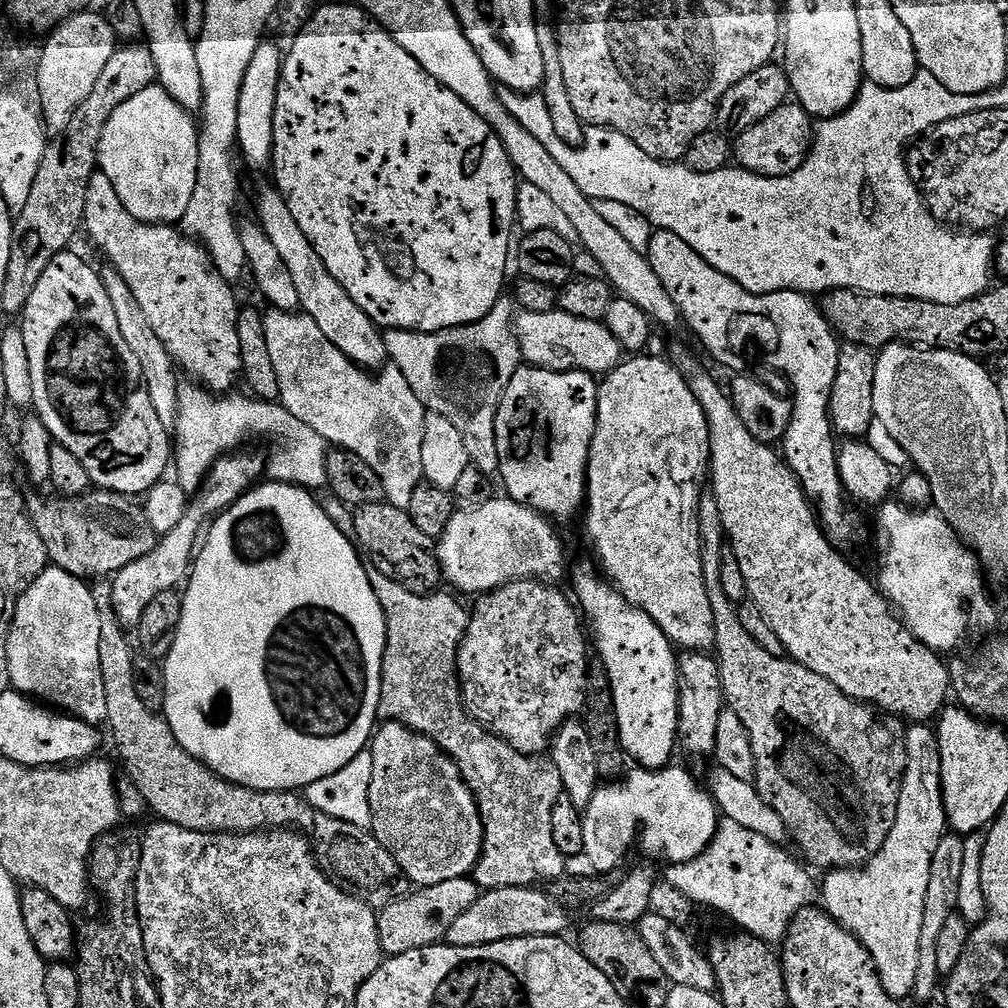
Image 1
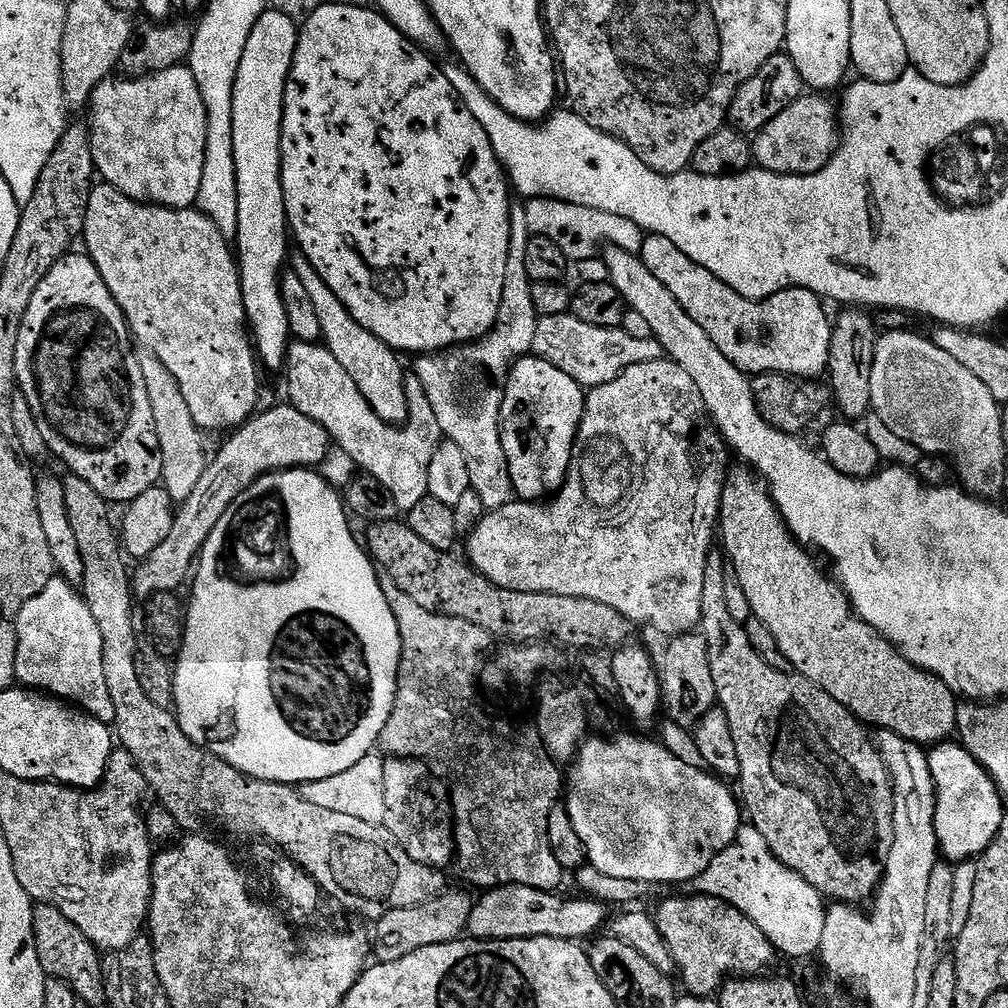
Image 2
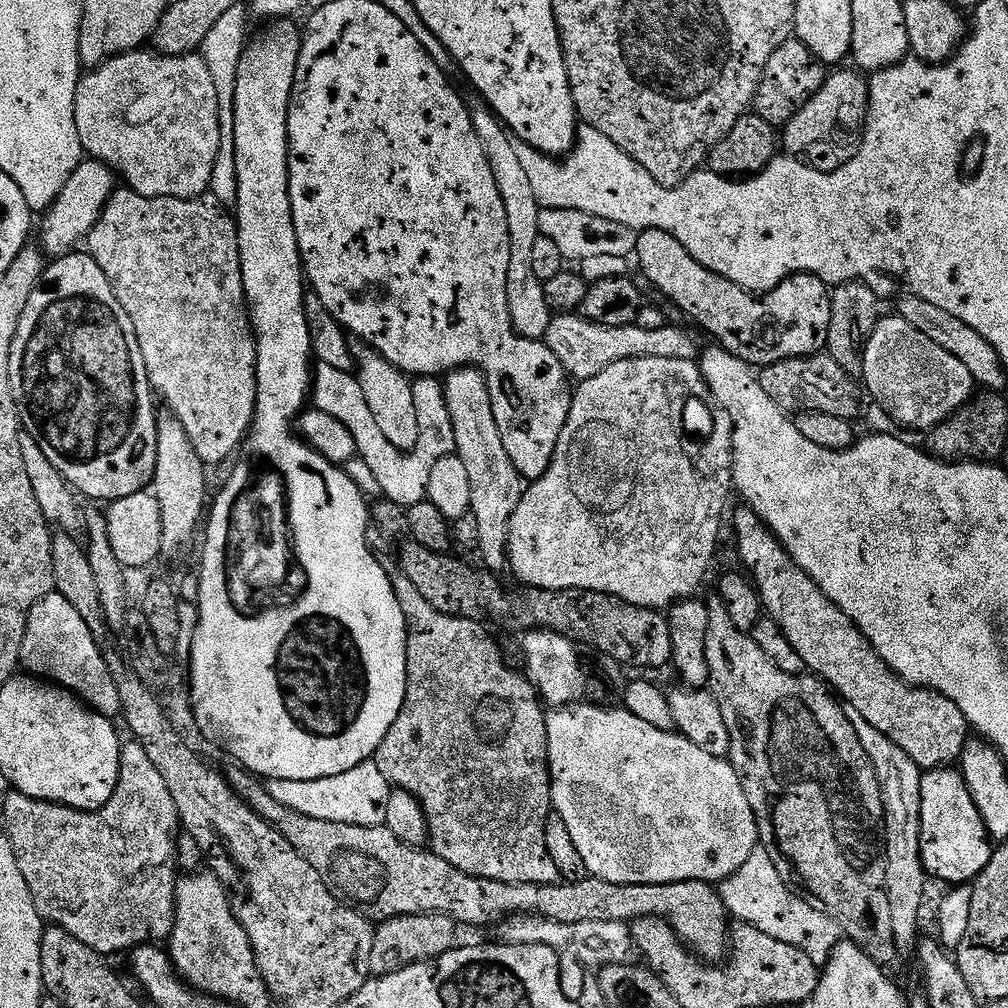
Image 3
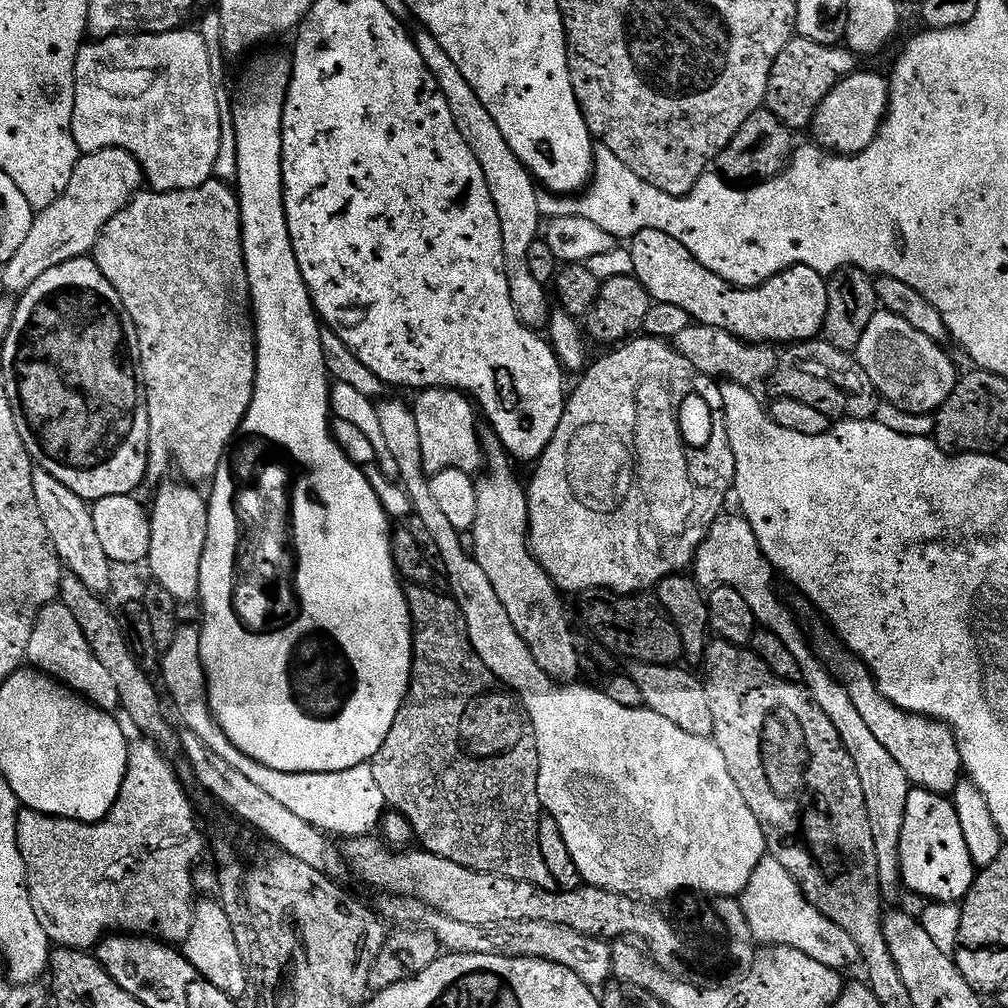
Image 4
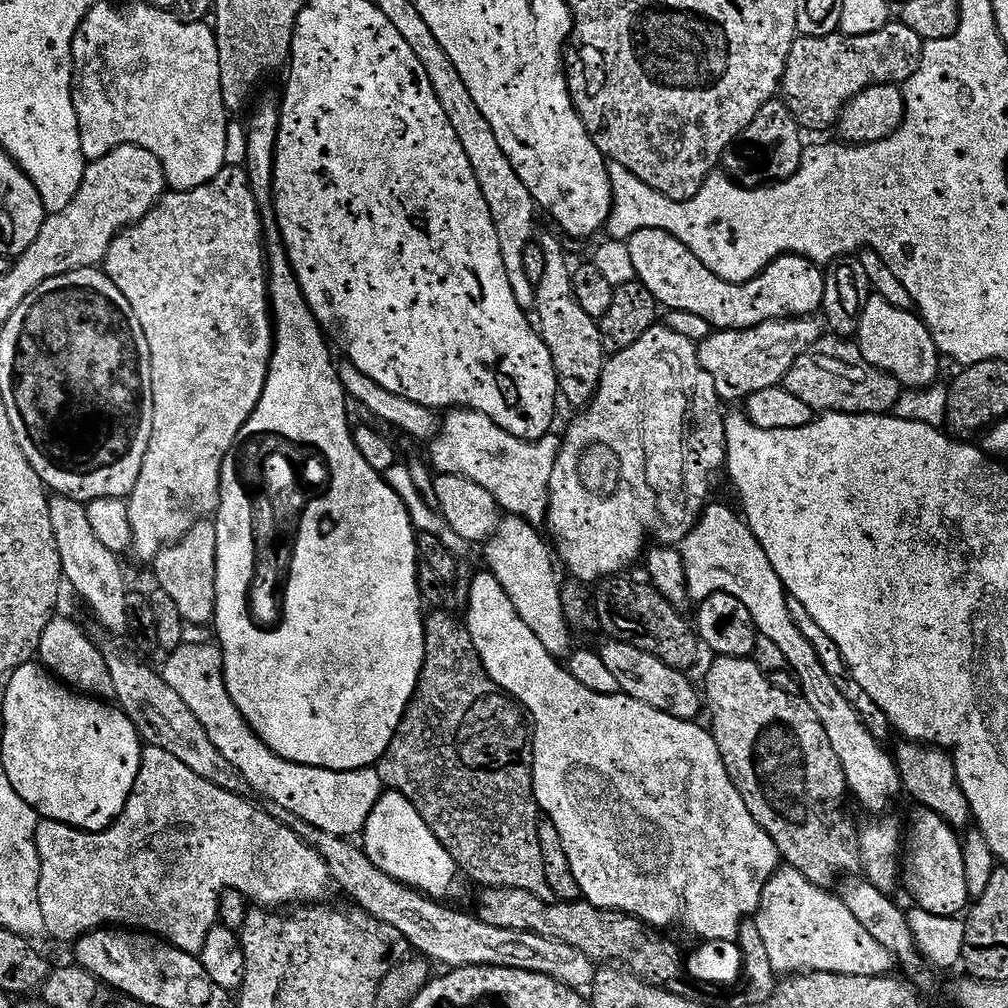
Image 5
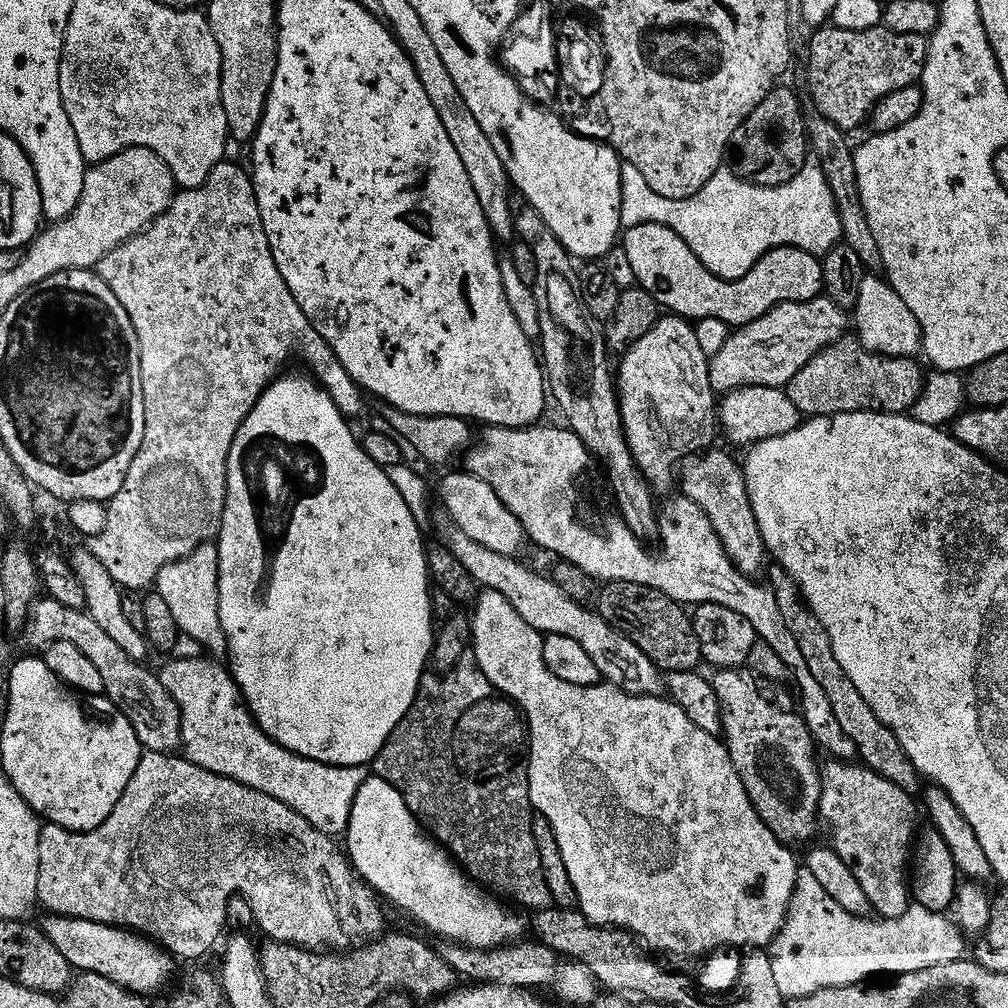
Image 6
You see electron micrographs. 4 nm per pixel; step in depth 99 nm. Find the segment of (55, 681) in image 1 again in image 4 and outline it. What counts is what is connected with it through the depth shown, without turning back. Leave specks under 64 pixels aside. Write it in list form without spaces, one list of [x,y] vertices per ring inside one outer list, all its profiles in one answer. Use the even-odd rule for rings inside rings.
[[[48,604],[38,614],[34,634],[30,634],[27,663],[61,684],[68,685],[73,692],[83,696],[89,704],[95,704],[104,712],[115,713],[120,708],[118,689],[114,686],[114,681],[110,679],[110,674],[106,674],[102,662],[94,658],[94,650],[90,650],[86,634],[82,634],[74,614],[70,614],[70,610],[66,610],[64,604]]]

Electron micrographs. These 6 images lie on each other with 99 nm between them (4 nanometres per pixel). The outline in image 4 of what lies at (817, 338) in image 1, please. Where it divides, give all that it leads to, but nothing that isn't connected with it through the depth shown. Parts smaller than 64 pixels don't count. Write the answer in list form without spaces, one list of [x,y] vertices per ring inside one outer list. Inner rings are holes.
[[[642,230],[630,241],[632,247],[631,275],[642,282],[642,286],[655,302],[670,302],[686,310],[693,321],[718,330],[726,330],[748,344],[769,346],[791,346],[815,340],[824,331],[828,309],[828,280],[810,266],[796,264],[759,288],[736,288],[718,274],[706,270],[678,238],[662,234],[662,230]]]

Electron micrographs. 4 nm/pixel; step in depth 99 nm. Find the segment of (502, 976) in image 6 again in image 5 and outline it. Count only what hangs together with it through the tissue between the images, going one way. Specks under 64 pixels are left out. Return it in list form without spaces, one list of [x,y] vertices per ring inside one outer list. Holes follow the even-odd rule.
[[[271,805],[270,812],[276,819],[294,829],[326,862],[326,870],[330,870],[332,883],[341,888],[359,911],[378,918],[378,922],[386,922],[386,926],[394,926],[402,938],[406,938],[409,949],[416,948],[423,959],[433,965],[445,964],[445,969],[465,968],[466,966],[498,966],[514,970],[530,970],[538,974],[546,974],[558,982],[577,990],[591,989],[596,978],[597,969],[594,961],[586,958],[574,946],[566,946],[557,940],[539,936],[533,932],[522,930],[502,930],[498,926],[483,924],[479,915],[468,912],[455,912],[444,902],[437,902],[431,896],[415,892],[412,888],[399,884],[394,878],[382,874],[374,862],[364,853],[363,847],[352,845],[351,839],[334,834],[326,834],[314,826],[310,826],[302,818],[282,810],[282,806]]]

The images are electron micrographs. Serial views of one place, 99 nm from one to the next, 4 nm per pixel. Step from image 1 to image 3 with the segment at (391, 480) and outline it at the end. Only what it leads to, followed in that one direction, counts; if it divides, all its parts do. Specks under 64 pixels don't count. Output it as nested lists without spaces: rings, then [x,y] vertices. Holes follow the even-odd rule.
[[[322,363],[315,365],[312,373],[312,387],[310,389],[311,403],[318,410],[338,418],[346,430],[354,436],[356,455],[361,456],[370,466],[374,478],[378,478],[381,493],[394,503],[410,509],[418,502],[426,499],[430,470],[434,470],[434,462],[441,456],[453,455],[456,443],[454,442],[454,426],[450,418],[450,410],[444,401],[444,390],[441,381],[436,378],[420,378],[414,384],[416,390],[416,405],[420,415],[420,433],[418,442],[411,452],[400,452],[378,430],[374,422],[374,414],[370,414],[370,406],[366,406],[366,394],[362,394],[360,381],[352,372],[334,370],[334,366]]]

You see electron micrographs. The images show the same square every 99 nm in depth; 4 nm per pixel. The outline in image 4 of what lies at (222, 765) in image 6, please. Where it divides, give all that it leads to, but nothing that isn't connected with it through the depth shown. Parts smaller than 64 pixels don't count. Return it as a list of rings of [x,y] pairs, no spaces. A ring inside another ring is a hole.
[[[181,626],[174,634],[174,642],[169,648],[163,649],[158,672],[164,675],[164,684],[170,695],[176,699],[176,708],[184,719],[184,728],[200,739],[218,758],[226,758],[230,766],[235,766],[245,778],[256,783],[265,794],[270,794],[282,806],[287,806],[297,818],[310,822],[320,832],[333,837],[355,838],[367,836],[377,831],[386,805],[382,798],[382,789],[374,778],[371,763],[359,764],[350,770],[341,772],[283,772],[270,770],[270,766],[262,766],[262,762],[254,762],[218,726],[208,707],[208,679],[204,673],[202,662],[202,646],[200,645],[200,628]]]

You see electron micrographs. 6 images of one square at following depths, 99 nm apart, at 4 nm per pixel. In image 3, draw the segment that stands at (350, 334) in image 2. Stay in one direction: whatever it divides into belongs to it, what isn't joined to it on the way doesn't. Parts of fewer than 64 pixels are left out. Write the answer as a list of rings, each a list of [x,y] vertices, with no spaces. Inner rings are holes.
[[[363,342],[352,344],[354,375],[360,381],[362,394],[366,394],[366,406],[374,414],[374,422],[383,436],[400,452],[411,452],[418,442],[420,415],[416,405],[416,390],[413,381],[402,370],[398,370],[382,354]]]

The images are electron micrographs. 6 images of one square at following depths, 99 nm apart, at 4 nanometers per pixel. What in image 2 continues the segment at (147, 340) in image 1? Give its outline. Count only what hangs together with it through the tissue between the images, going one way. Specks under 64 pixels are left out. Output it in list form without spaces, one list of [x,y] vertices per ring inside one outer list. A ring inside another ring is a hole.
[[[137,347],[138,370],[142,370],[142,378],[146,382],[146,394],[150,397],[150,410],[154,410],[154,430],[158,434],[158,446],[162,454],[162,487],[174,502],[182,502],[190,498],[194,486],[198,486],[198,478],[208,469],[209,453],[204,453],[205,433],[194,422],[194,414],[190,414],[190,406],[186,406],[186,398],[182,398],[182,390],[158,362],[158,358],[148,348]]]

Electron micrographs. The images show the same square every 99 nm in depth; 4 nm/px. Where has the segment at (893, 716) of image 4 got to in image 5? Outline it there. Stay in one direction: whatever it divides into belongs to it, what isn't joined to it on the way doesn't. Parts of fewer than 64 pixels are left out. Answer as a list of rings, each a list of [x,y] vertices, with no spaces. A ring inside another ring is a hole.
[[[904,742],[901,745],[900,749],[895,749],[894,759],[896,769],[900,771],[903,791],[909,792],[917,800],[915,803],[919,807],[938,814],[938,818],[942,818],[951,828],[967,829],[969,827],[967,824],[972,820],[972,811],[966,794],[958,782],[958,774],[951,755],[935,746],[919,742]]]

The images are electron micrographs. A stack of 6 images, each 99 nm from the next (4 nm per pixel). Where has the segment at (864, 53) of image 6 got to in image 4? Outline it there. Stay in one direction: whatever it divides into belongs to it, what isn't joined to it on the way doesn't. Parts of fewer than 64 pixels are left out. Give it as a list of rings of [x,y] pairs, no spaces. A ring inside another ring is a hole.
[[[797,35],[782,50],[782,54],[778,54],[770,70],[770,82],[764,99],[767,111],[773,112],[787,128],[807,129],[826,94],[834,90],[838,81],[857,71],[856,60],[858,61],[857,53],[851,50],[830,44],[819,44]]]

